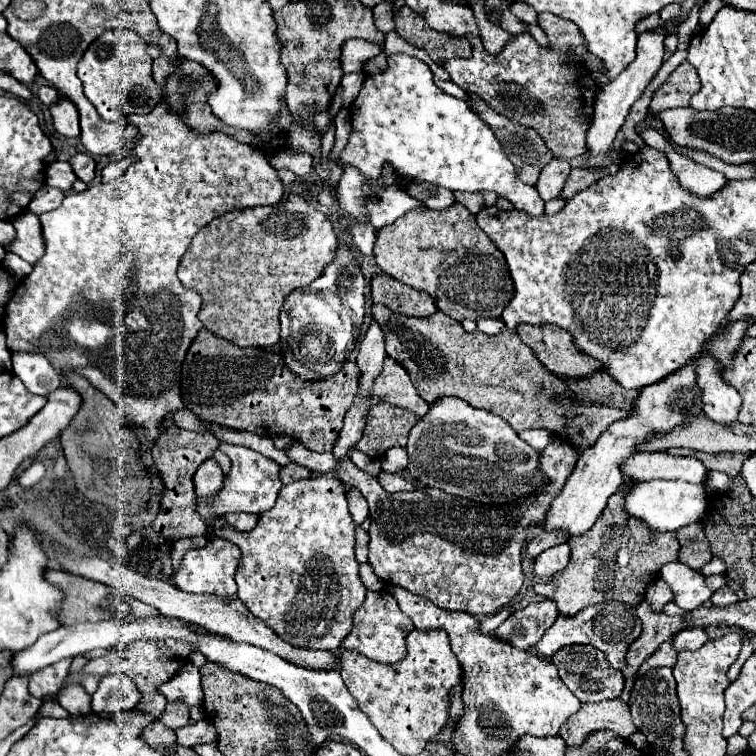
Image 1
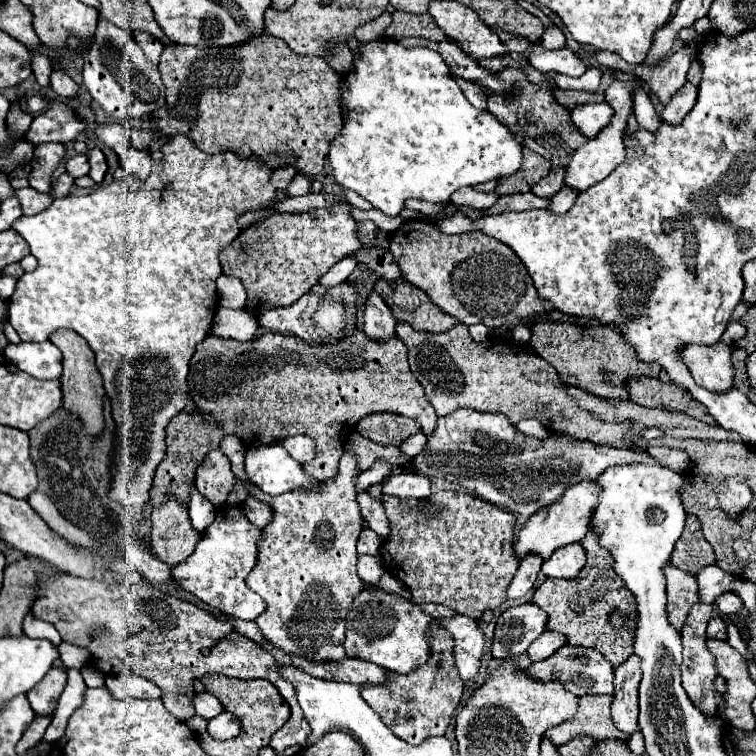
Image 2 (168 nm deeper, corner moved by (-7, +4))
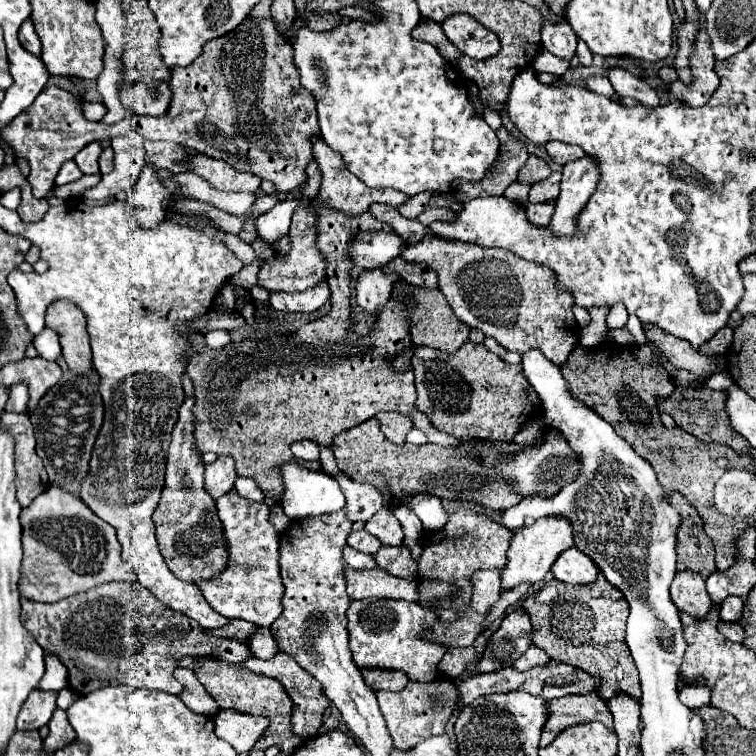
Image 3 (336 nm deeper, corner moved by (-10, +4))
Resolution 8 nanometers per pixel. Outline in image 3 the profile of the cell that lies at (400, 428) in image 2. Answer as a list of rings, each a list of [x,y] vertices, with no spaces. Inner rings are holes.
[[[379,413],[377,419],[381,423],[381,431],[393,443],[403,443],[409,429],[413,427],[411,417],[405,417],[401,413]]]

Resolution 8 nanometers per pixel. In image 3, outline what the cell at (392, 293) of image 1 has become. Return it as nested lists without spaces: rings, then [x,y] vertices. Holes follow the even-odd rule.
[[[397,281],[393,287],[393,295],[397,295],[397,297],[405,295],[405,297],[411,297],[415,301],[415,309],[411,313],[411,337],[413,337],[415,345],[441,349],[449,355],[455,355],[459,351],[459,347],[469,339],[471,329],[455,317],[453,309],[447,305],[447,299],[443,297],[443,293],[439,289],[413,287],[413,285],[407,285],[403,281]]]

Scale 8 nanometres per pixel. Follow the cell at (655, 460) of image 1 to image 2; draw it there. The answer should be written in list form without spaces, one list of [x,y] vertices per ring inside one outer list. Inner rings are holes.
[[[456,409],[450,415],[438,417],[436,433],[428,437],[424,451],[412,459],[416,471],[436,483],[436,489],[460,487],[522,517],[530,517],[540,507],[552,505],[562,497],[564,489],[582,479],[596,479],[612,465],[632,463],[660,465],[650,453],[590,445],[588,441],[576,441],[560,433],[544,441],[522,437],[516,425],[502,413],[480,413],[476,409]]]

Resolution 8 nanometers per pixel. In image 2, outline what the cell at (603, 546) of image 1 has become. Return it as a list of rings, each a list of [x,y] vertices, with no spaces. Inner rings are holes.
[[[590,529],[580,545],[586,551],[586,565],[580,575],[574,579],[546,579],[536,589],[534,603],[548,613],[548,629],[564,633],[570,645],[598,649],[614,667],[618,667],[632,655],[632,633],[636,633],[632,617],[636,615],[636,599],[628,593],[624,581],[616,577],[616,571],[612,569],[612,553],[600,545],[600,533],[596,533],[596,529]],[[612,609],[620,609],[630,617],[624,629],[614,629],[610,625],[608,615]]]

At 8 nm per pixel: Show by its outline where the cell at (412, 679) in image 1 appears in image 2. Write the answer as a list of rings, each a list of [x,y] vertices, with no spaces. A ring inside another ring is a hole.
[[[438,619],[432,621],[428,627],[430,637],[430,659],[420,665],[420,669],[414,669],[412,673],[398,675],[392,673],[392,681],[388,685],[364,685],[362,697],[364,701],[382,717],[384,725],[400,739],[408,741],[410,745],[420,745],[432,735],[444,735],[454,711],[460,705],[464,683],[458,675],[456,663],[454,663],[454,645],[450,633],[440,625]]]

